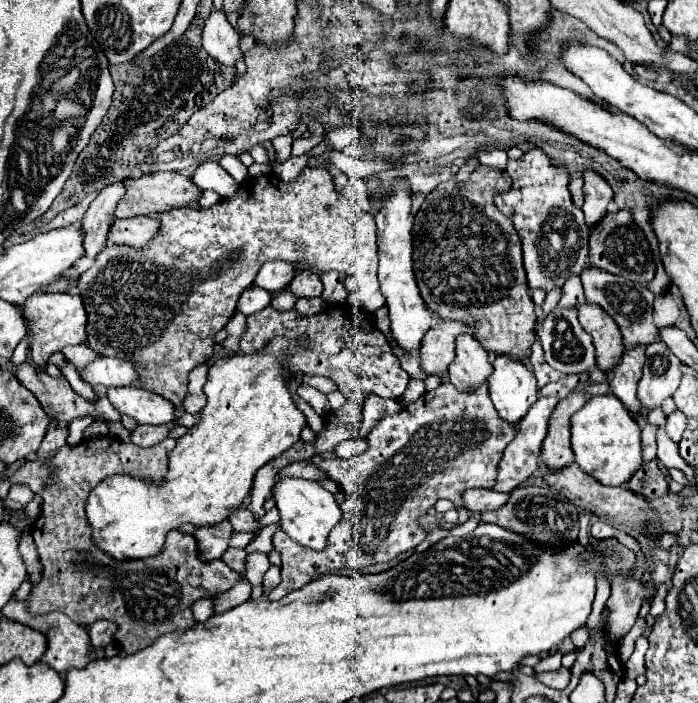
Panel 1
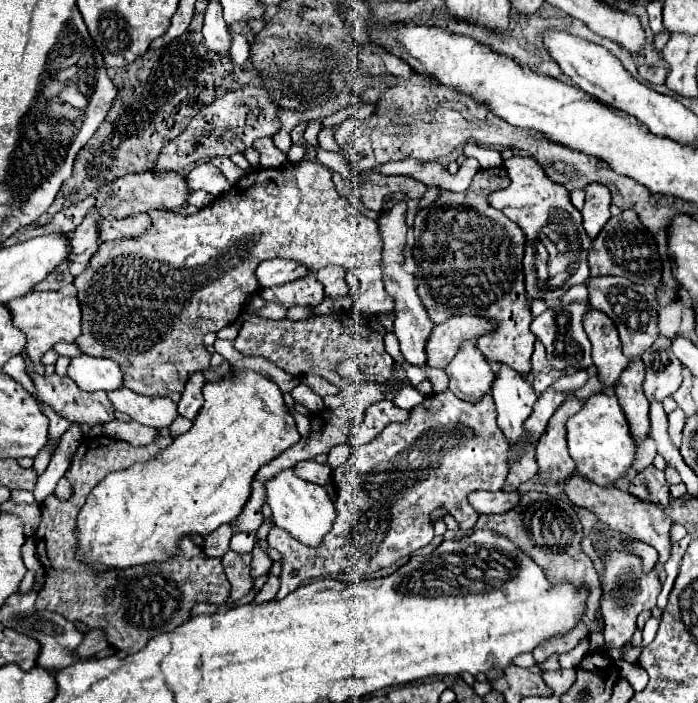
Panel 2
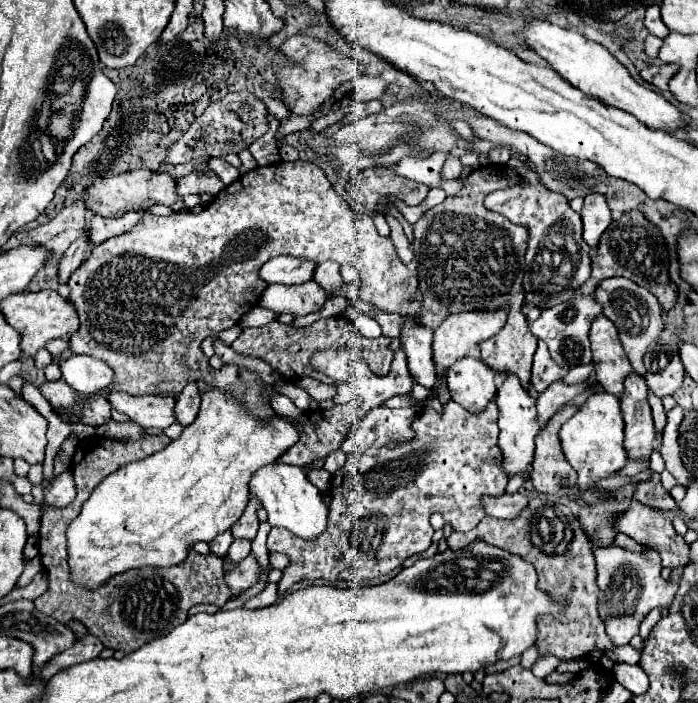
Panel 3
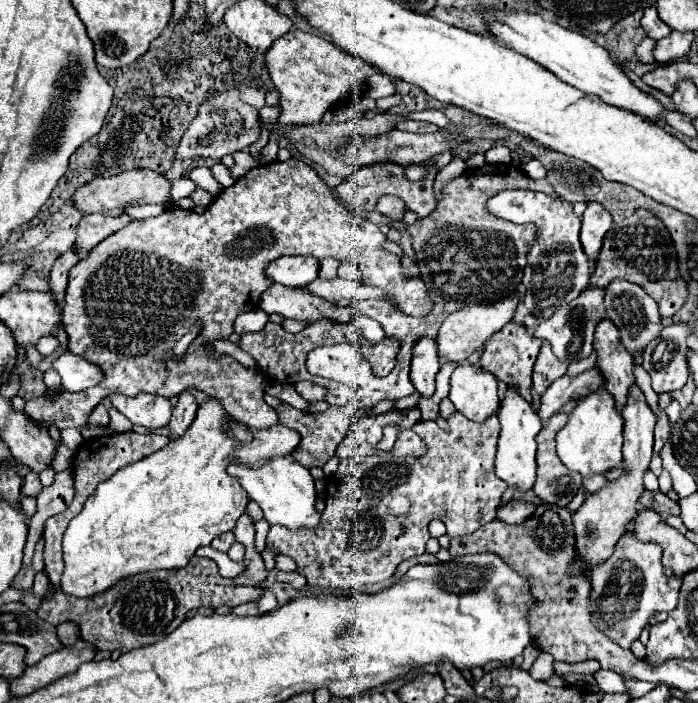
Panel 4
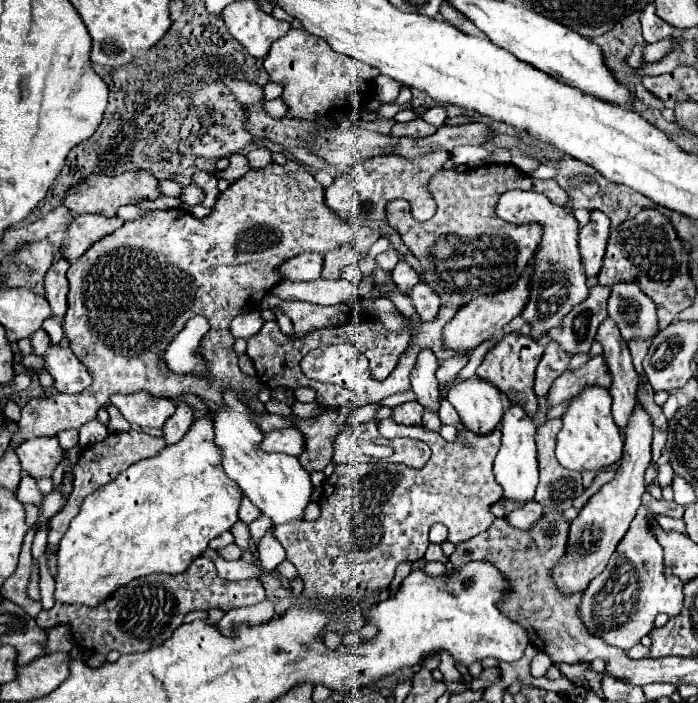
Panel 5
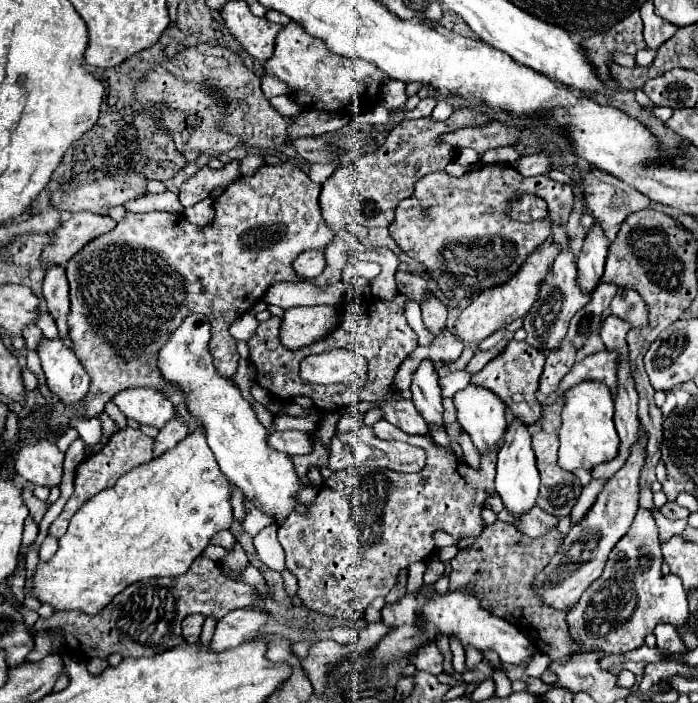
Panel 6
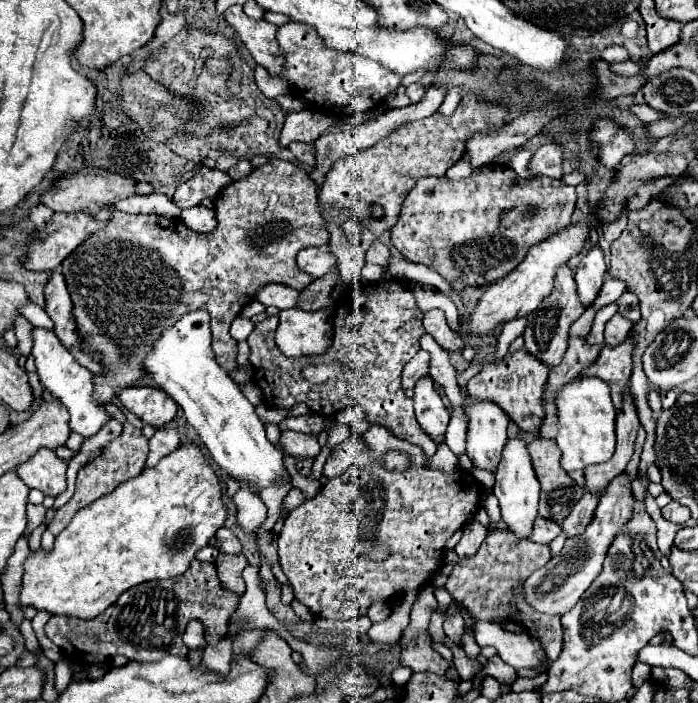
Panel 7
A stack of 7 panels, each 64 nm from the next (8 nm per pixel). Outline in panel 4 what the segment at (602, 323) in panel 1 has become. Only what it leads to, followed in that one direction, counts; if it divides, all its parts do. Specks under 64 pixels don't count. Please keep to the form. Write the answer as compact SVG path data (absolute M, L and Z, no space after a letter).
M600 320L594 336L596 366L604 378L604 388L614 396L616 408L622 410L626 404L628 388L634 384L632 356L620 342L620 332L610 320Z

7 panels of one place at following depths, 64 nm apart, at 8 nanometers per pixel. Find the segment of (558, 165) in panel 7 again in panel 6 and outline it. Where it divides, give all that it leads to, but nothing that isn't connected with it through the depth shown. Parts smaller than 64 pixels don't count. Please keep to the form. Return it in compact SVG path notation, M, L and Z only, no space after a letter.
M538 152L538 154L532 154L532 156L522 156L518 160L518 170L524 174L524 176L538 176L538 174L544 174L548 172L552 166L548 162L548 156L546 152Z

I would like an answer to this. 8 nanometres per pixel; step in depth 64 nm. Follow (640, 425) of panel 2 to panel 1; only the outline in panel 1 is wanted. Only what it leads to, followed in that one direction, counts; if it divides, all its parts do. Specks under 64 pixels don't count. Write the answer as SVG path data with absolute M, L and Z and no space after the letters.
M640 344L640 348L624 348L624 356L622 356L620 364L608 376L614 396L618 396L624 402L624 406L628 408L628 412L632 416L638 416L638 412L640 412L640 402L636 398L636 386L642 376L642 368L644 368L644 360L646 360L644 350L646 350L646 346L642 346L642 344Z

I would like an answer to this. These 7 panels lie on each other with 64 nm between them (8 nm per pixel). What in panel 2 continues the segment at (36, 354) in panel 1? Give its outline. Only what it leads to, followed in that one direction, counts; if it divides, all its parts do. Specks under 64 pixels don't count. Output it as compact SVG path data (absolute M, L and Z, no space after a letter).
M30 292L24 298L8 302L8 308L14 324L26 334L26 354L32 362L40 362L56 342L74 342L82 332L82 312L76 296L64 296L62 292Z

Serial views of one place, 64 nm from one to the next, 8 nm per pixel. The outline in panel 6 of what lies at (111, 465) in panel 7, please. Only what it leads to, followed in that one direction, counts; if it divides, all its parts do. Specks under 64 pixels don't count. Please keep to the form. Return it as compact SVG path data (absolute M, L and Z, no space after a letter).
M126 428L126 430L116 432L116 434L100 448L100 452L88 456L88 458L86 458L84 462L80 462L80 466L76 468L74 494L70 496L70 500L68 500L68 504L64 506L62 514L52 522L50 534L52 534L54 538L64 536L70 518L78 512L78 508L80 508L88 498L92 498L94 494L98 494L100 490L108 488L108 486L114 486L114 482L116 482L122 474L130 472L134 466L138 466L138 464L142 464L142 462L150 462L152 458L154 458L154 438L142 434L140 430L132 430L132 428Z

